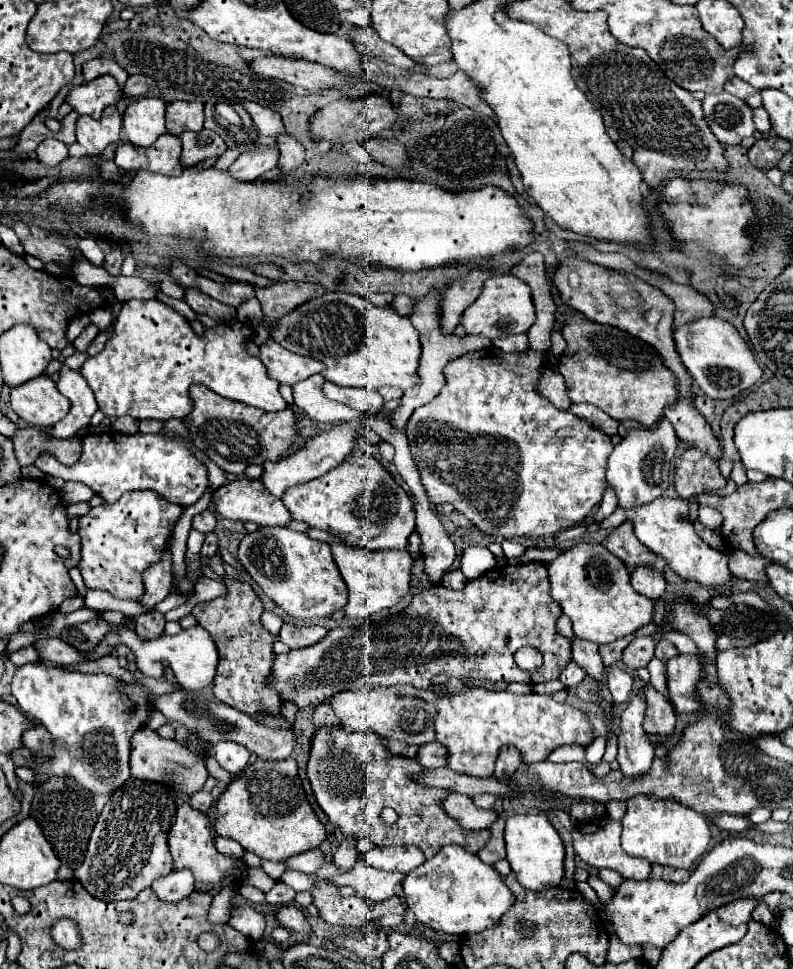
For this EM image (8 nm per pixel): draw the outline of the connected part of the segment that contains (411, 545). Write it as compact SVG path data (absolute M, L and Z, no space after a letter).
M418 530L412 532L410 538L408 538L408 552L412 554L412 558L418 558L422 554L422 540L420 540Z

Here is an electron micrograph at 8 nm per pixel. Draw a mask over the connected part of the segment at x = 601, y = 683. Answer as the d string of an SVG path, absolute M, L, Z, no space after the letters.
M576 640L572 642L572 658L578 666L582 666L586 670L586 674L596 680L596 688L598 694L606 700L612 702L610 698L610 690L608 690L608 682L606 682L606 672L604 672L604 664L600 660L598 654L598 644L594 642L586 642L586 640Z

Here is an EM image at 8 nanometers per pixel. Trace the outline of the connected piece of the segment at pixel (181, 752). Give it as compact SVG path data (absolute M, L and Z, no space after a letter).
M144 726L142 730L136 730L134 738L130 738L130 772L134 778L170 784L174 788L174 794L184 802L188 802L188 798L194 792L198 792L208 778L206 764L198 756L188 752L186 746L176 740L160 738L148 726Z

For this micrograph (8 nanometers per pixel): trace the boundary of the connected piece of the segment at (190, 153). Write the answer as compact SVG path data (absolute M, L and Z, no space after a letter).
M200 130L200 132L184 132L180 136L182 140L182 156L180 162L184 166L198 164L212 156L222 156L226 152L224 140L212 132L212 130Z

